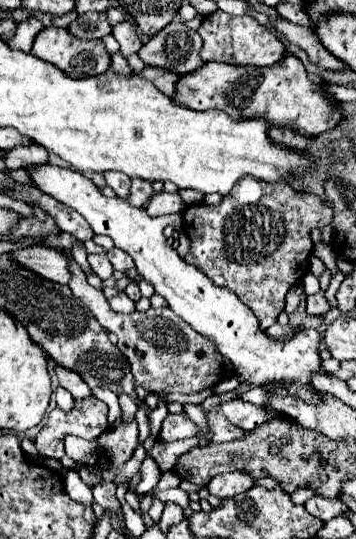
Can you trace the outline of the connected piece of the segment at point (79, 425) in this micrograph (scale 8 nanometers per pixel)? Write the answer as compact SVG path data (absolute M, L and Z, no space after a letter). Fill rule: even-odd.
M100 399L76 401L76 407L70 413L52 409L48 415L46 427L36 435L36 447L46 457L56 457L57 449L64 448L64 435L76 435L82 439L96 439L102 431L108 429L108 407Z

